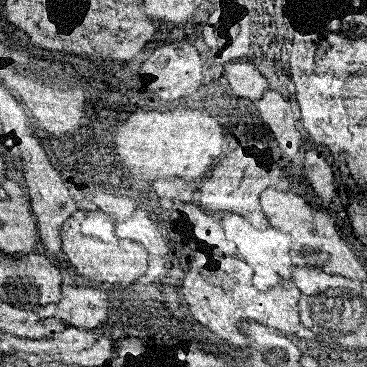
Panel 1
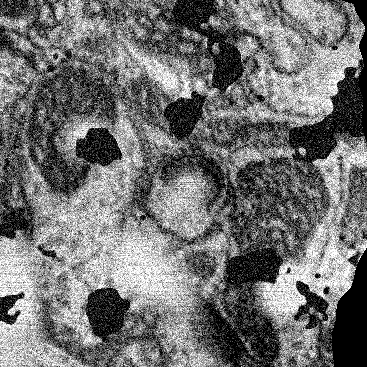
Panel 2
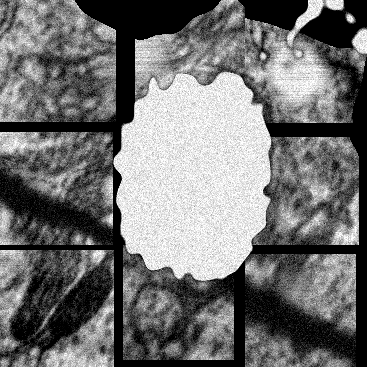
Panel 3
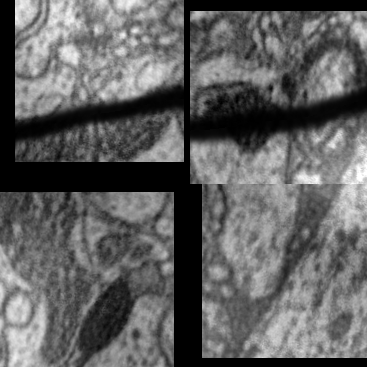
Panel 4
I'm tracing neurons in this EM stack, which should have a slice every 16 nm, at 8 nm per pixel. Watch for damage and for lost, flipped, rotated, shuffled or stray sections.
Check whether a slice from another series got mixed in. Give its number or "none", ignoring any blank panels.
1

